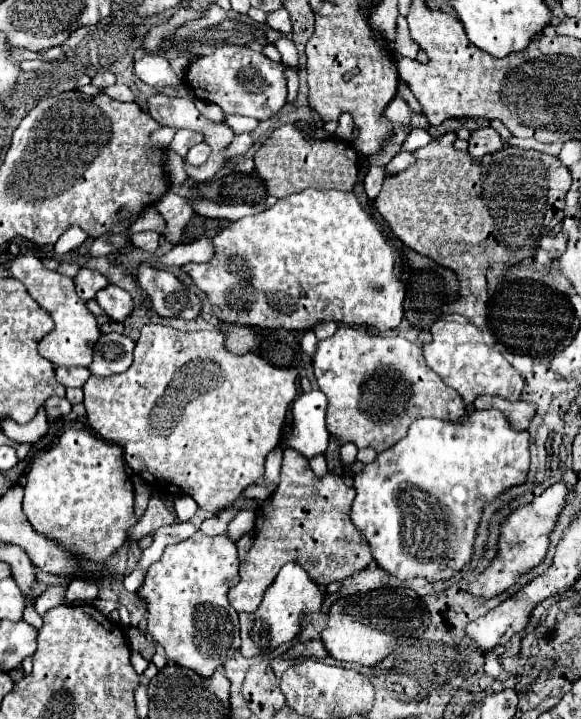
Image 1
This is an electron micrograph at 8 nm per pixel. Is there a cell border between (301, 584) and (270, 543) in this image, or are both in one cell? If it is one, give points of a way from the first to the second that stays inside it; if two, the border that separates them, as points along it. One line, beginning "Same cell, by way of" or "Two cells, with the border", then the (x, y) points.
Two cells, with the border (238, 612), (255, 612), (261, 604), (267, 587), (273, 583), (281, 567), (288, 562), (293, 562), (303, 567), (307, 571), (308, 576), (324, 591)

